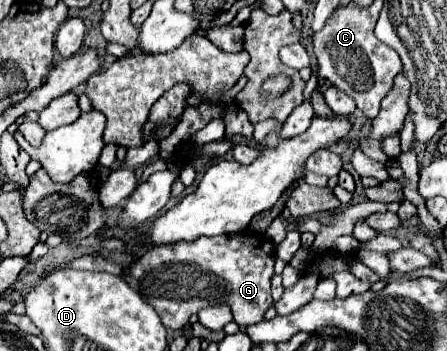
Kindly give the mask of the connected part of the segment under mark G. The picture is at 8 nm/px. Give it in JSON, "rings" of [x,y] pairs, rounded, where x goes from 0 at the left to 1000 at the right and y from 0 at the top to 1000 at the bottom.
{"rings":[[[546,658],[492,675],[443,675],[430,692],[385,692],[385,698],[349,698],[345,709],[327,715],[304,749],[286,761],[282,801],[286,812],[331,858],[349,892],[358,897],[362,920],[376,937],[407,937],[430,897],[438,897],[461,869],[492,869],[506,863],[519,875],[523,915],[537,932],[577,920],[595,880],[613,863],[604,846],[604,789],[613,783],[613,698],[586,664]]]}

